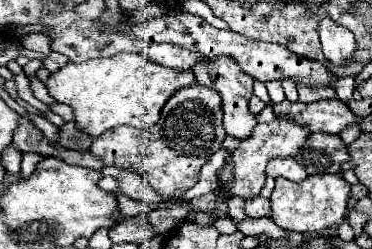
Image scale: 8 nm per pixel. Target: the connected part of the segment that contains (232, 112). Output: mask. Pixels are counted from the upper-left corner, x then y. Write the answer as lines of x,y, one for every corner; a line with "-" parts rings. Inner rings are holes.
215,59
215,61
207,61
207,63
199,63
193,69
195,79
199,85
207,85
211,89
215,89
221,97
223,97
223,127
225,133
235,137
235,139
247,139
253,133
253,127
257,125
257,117
249,111
249,99
253,97
253,79
249,79
249,75
245,75
237,63
233,63
231,59

